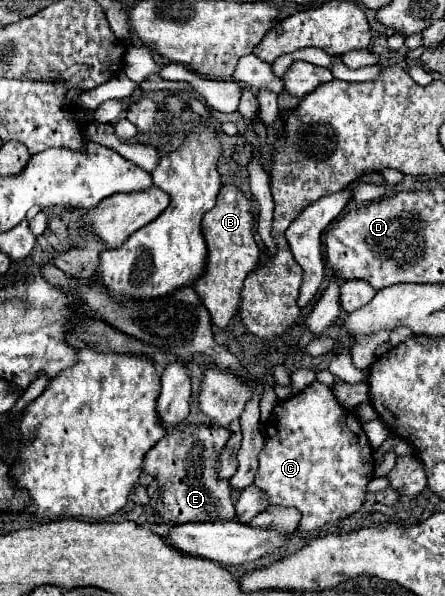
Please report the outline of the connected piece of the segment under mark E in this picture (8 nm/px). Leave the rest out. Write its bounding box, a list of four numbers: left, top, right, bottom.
[143,424,235,524]

